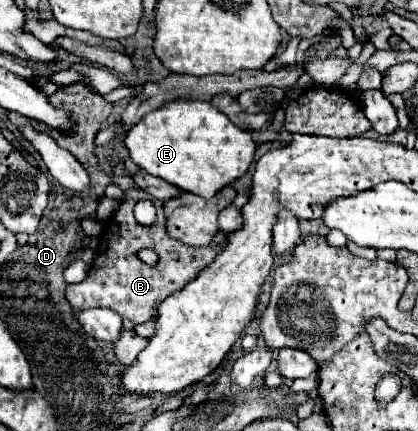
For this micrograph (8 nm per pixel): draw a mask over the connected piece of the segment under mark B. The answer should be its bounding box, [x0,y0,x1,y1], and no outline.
[67,188,220,324]

